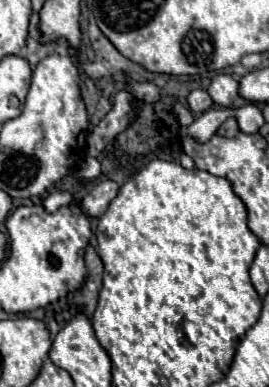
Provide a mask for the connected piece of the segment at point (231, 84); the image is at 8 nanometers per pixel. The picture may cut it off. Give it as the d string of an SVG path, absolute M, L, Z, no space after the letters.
M219 74L211 80L211 86L207 88L207 92L215 104L227 108L239 96L239 82L229 74Z

